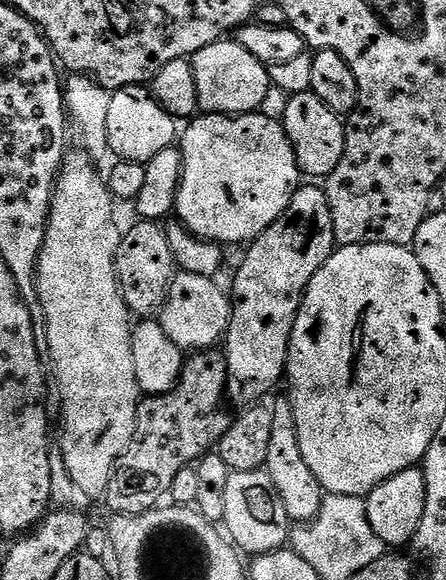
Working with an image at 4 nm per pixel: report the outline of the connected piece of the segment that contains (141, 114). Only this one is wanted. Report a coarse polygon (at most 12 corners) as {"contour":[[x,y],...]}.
{"contour":[[145,86],[112,93],[113,158],[173,148],[177,118]]}

